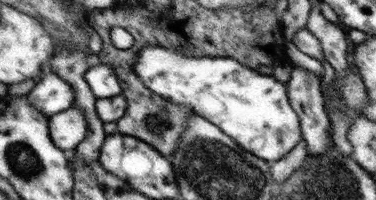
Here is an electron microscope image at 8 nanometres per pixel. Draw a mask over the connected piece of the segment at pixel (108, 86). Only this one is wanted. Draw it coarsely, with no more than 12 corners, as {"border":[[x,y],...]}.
{"border":[[94,62],[85,81],[99,99],[121,95],[115,67]]}

